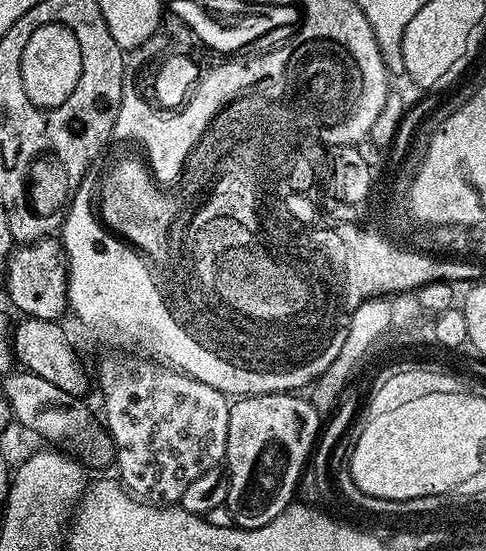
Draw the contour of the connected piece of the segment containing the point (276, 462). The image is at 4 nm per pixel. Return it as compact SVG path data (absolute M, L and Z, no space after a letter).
M268 392L265 396L241 396L228 405L230 426L226 442L226 475L228 478L228 503L235 527L261 528L282 510L293 503L298 492L300 476L314 451L322 416L303 395L292 392Z

